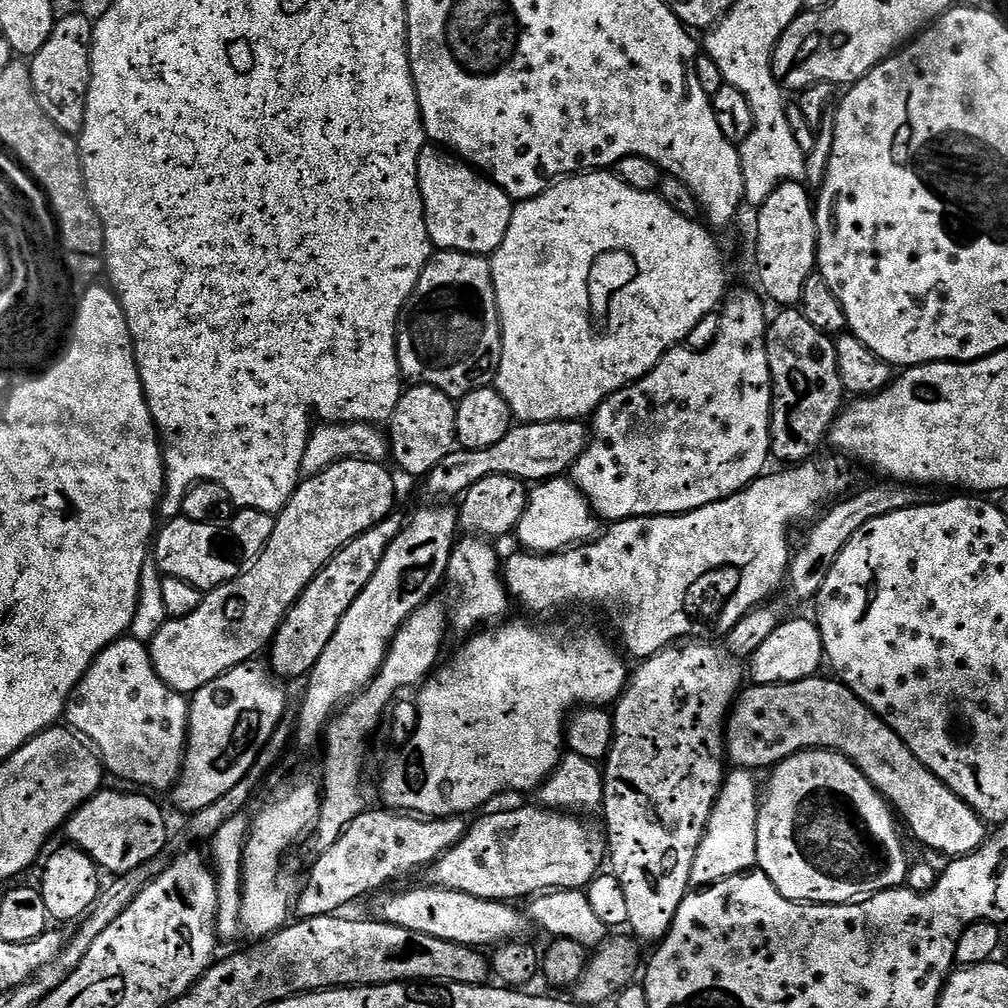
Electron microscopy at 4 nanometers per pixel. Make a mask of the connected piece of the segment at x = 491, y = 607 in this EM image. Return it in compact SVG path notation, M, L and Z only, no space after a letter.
M464 534L457 539L450 554L446 577L450 624L455 631L457 628L463 634L472 634L485 626L495 625L509 615L510 597L502 575L502 560L496 557L495 550L488 544L491 543L483 536Z

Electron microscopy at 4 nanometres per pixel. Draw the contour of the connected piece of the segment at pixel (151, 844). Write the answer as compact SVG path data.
M101 789L68 820L66 833L97 867L113 875L128 873L167 849L168 826L161 808L146 794Z

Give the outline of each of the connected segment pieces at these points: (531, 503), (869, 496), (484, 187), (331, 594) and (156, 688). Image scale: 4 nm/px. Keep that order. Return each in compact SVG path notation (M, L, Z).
M568 478L539 481L528 493L528 505L516 527L515 539L520 539L519 547L537 554L562 552L577 544L586 544L597 539L602 524L590 502L577 490Z
M899 482L880 483L884 484L872 484L869 488L862 489L861 492L854 493L855 491L853 491L851 494L845 495L839 502L833 503L811 525L813 528L809 530L804 545L797 552L795 549L791 553L786 584L787 587L792 587L792 592L798 599L811 601L818 595L822 590L822 582L826 582L826 574L830 574L834 562L838 562L838 554L842 554L842 550L846 550L846 542L850 542L850 538L854 538L854 534L858 534L858 530L862 530L862 526L866 526L866 522L879 516L894 514L898 510L939 504L946 496L945 489L940 486L917 486Z
M426 146L418 154L418 186L424 203L426 230L437 249L446 252L491 254L498 250L498 246L502 246L502 238L506 238L506 230L510 230L514 201L491 178L439 146Z
M393 514L378 522L370 530L358 534L302 590L302 594L294 602L283 622L280 623L280 629L276 631L272 638L270 651L267 653L266 660L273 673L277 677L285 676L288 680L296 680L307 677L313 666L322 658L322 650L330 646L330 638L334 638L334 630L338 630L338 622L342 622L342 614L354 606L354 598L362 594L366 582L374 578L374 570L382 562L390 542L400 533L402 520L399 515Z
M121 638L115 640L106 650L94 658L90 670L78 682L70 694L66 709L67 727L75 730L83 739L91 742L105 769L120 780L141 784L141 789L171 789L180 779L180 769L184 767L184 753L188 747L188 705L189 697L176 692L156 672L152 664L149 645L143 640Z

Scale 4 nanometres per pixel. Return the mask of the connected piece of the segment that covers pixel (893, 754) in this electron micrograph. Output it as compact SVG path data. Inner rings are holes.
M817 674L789 684L757 684L741 691L726 725L726 756L735 767L757 770L771 770L799 752L813 748L826 748L829 752L840 752L852 761L864 777L882 793L885 800L898 813L899 819L916 835L920 844L941 852L944 858L968 856L976 852L986 839L985 821L954 790L947 788L931 770L922 766L918 758L898 738L898 734L882 719L865 700L858 698L839 679L827 680L824 674Z

